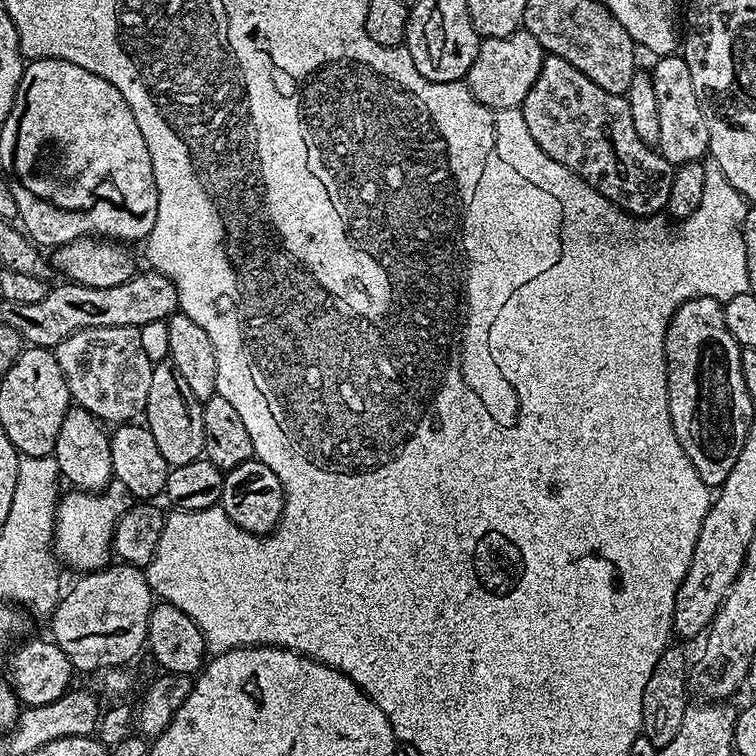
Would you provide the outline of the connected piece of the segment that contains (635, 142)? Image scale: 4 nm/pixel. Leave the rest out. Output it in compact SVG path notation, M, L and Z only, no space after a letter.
M545 55L538 82L530 88L519 107L530 138L554 162L578 174L598 194L602 194L621 212L630 216L655 216L668 207L674 165L655 147L642 142L630 118L630 106L624 96L610 94L590 82L582 70L574 70L566 58Z

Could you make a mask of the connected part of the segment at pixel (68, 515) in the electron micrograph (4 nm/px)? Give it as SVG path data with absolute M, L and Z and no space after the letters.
M115 479L104 491L68 491L61 495L60 503L56 506L56 555L67 567L69 564L70 567L77 568L77 573L98 572L109 567L113 559L112 535L118 518L130 506L128 491L126 486L122 486L122 482Z

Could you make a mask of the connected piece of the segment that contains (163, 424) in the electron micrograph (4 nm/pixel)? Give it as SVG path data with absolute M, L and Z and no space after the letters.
M164 358L153 363L150 394L146 394L146 406L142 416L150 434L154 434L154 442L158 442L162 458L166 458L172 468L186 466L186 462L194 462L204 456L203 413L203 403L194 398L190 385L182 379L182 374L178 374L171 360Z

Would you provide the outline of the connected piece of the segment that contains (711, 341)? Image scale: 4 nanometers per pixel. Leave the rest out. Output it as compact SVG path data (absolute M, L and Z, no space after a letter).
M703 296L688 300L672 315L664 339L668 363L668 409L674 434L686 450L698 478L716 490L726 482L742 446L748 421L753 419L754 397L742 382L741 347L724 325L721 301Z

